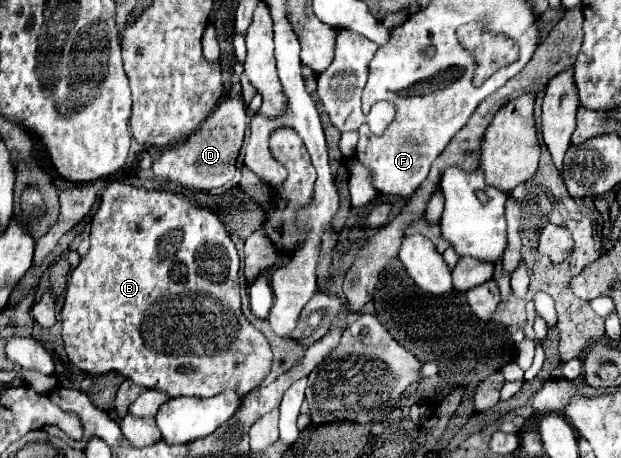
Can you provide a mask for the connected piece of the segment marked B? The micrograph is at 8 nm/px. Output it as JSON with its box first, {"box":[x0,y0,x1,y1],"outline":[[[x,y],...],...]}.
{"box":[61,182,273,398],"outline":[[[113,182],[107,186],[107,190],[101,196],[99,210],[91,218],[91,248],[85,258],[81,258],[79,266],[71,272],[69,276],[69,286],[65,292],[65,306],[61,310],[61,322],[63,322],[63,342],[65,342],[65,352],[77,368],[91,372],[91,374],[103,374],[107,370],[117,370],[125,378],[133,380],[137,386],[165,392],[171,398],[177,396],[199,396],[199,398],[209,398],[217,396],[223,390],[235,390],[237,396],[245,398],[253,388],[259,388],[263,380],[267,378],[271,364],[273,364],[273,352],[269,348],[267,338],[263,332],[259,332],[241,312],[241,296],[239,296],[239,254],[235,244],[231,242],[227,230],[219,222],[215,214],[209,210],[195,206],[181,196],[173,192],[163,192],[163,190],[145,190],[145,188],[135,188],[129,184]]]}

